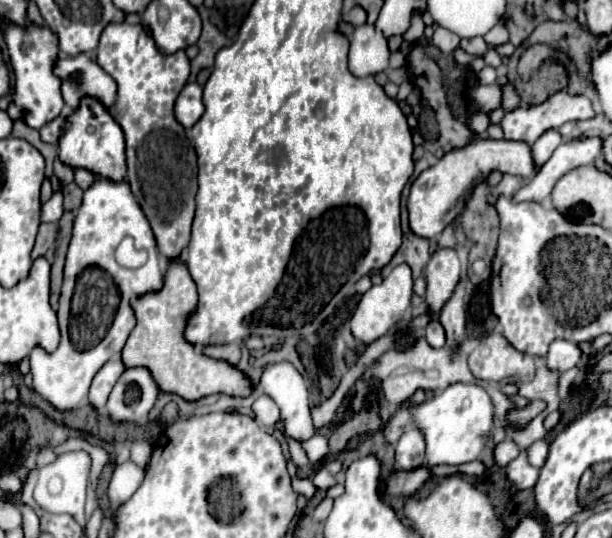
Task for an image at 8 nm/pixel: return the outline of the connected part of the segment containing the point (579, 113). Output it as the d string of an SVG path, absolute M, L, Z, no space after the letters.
M565 90L553 94L551 98L547 98L543 104L539 106L529 106L529 108L517 108L513 112L507 112L503 122L501 122L501 128L505 130L505 138L507 140L523 140L527 144L533 144L545 130L549 128L559 128L561 124L565 122L573 122L573 120L585 120L585 118L591 118L595 116L593 112L593 106L591 106L591 100L587 94L567 94Z

